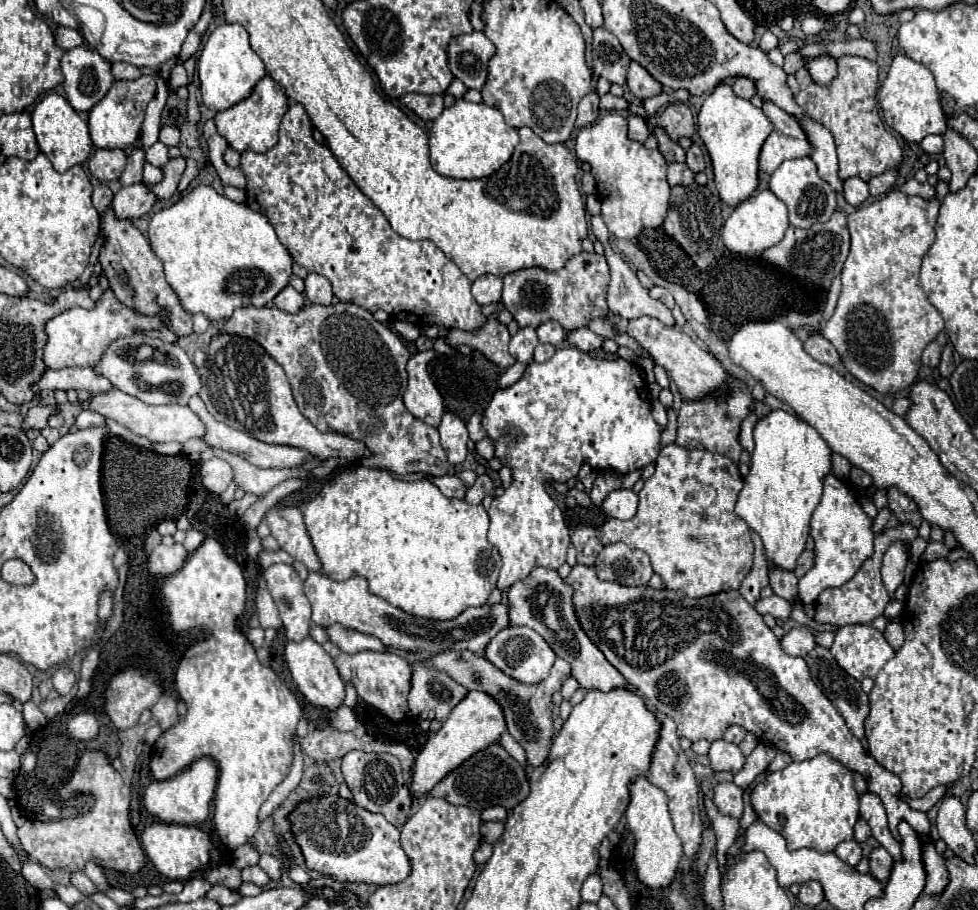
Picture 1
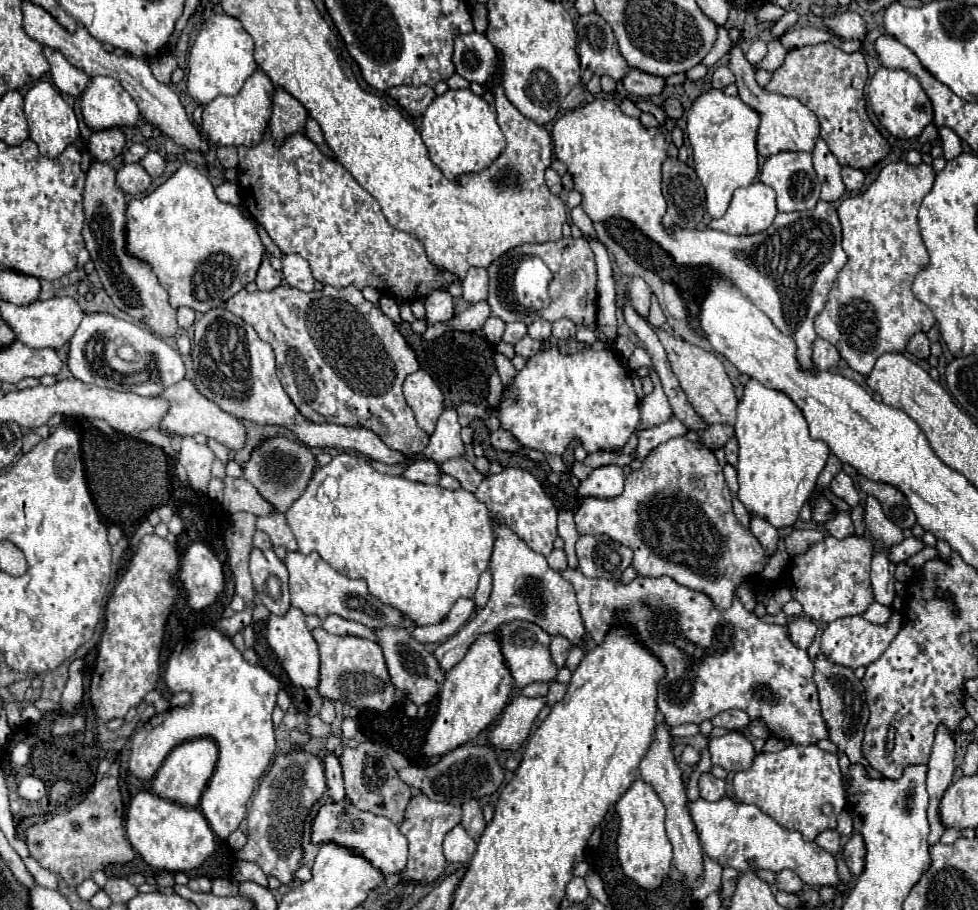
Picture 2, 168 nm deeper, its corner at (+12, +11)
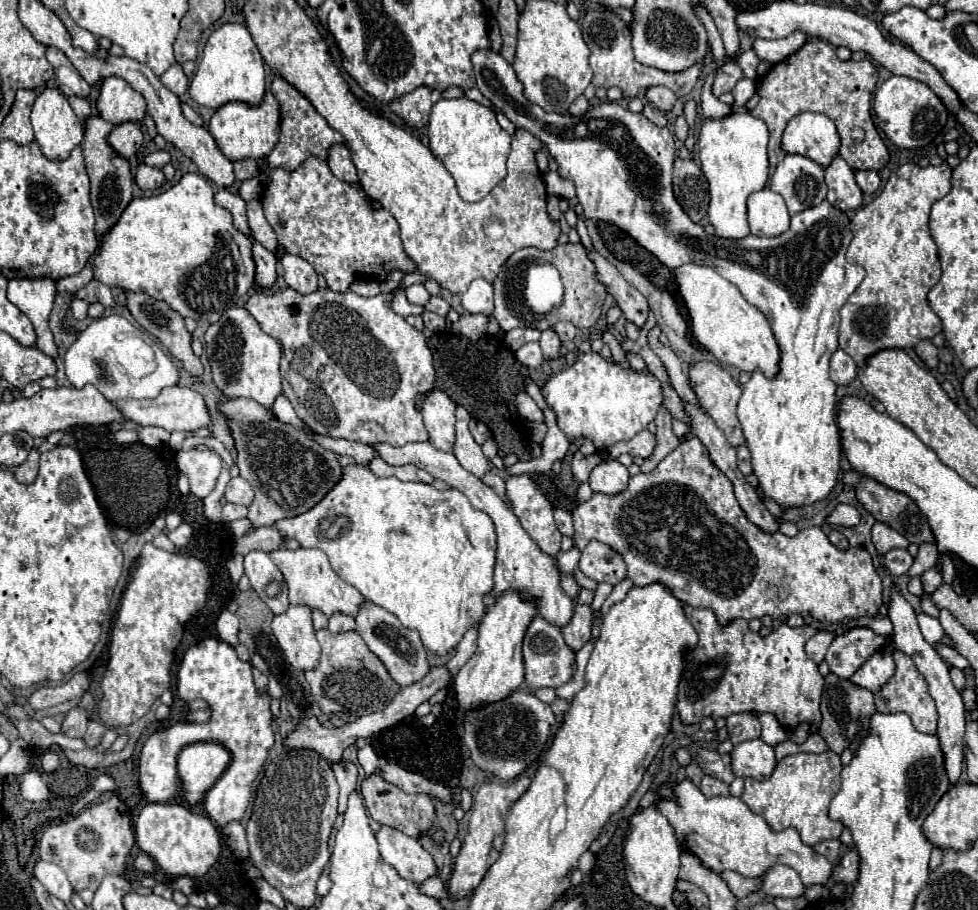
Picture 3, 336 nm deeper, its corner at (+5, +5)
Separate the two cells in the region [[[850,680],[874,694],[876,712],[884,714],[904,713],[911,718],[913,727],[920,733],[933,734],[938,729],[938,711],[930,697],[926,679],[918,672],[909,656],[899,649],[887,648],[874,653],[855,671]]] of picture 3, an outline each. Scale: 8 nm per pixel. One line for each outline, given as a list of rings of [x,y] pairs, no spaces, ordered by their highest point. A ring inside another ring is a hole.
[[[891,648],[877,651],[855,671],[850,680],[859,687],[869,689],[875,693],[881,686],[896,672],[896,665],[893,661]]]
[[[891,648],[891,653],[896,665],[896,672],[881,686],[879,691],[874,693],[876,712],[884,714],[905,712],[911,718],[913,727],[917,731],[935,735],[938,729],[938,711],[933,697],[930,697],[925,677],[918,672],[917,666],[905,653],[894,648]]]

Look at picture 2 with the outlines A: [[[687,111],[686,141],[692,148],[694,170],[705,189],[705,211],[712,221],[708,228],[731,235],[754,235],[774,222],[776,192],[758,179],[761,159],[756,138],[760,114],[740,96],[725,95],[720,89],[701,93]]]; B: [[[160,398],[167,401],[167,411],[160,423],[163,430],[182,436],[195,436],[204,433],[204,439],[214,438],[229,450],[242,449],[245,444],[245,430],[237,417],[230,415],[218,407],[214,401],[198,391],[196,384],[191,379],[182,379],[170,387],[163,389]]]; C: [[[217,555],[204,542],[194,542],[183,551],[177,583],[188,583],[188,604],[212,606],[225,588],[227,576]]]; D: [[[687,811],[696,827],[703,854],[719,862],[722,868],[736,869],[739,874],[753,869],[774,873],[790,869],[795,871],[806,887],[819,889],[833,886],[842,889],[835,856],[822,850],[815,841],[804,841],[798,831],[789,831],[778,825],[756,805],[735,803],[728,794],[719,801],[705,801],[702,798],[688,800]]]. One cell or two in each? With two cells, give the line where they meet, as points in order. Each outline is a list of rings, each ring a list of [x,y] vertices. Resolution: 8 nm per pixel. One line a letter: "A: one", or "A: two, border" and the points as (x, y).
A: two, border (757, 179), (746, 186), (739, 187), (732, 194), (723, 215), (712, 219)
B: one
C: one
D: one

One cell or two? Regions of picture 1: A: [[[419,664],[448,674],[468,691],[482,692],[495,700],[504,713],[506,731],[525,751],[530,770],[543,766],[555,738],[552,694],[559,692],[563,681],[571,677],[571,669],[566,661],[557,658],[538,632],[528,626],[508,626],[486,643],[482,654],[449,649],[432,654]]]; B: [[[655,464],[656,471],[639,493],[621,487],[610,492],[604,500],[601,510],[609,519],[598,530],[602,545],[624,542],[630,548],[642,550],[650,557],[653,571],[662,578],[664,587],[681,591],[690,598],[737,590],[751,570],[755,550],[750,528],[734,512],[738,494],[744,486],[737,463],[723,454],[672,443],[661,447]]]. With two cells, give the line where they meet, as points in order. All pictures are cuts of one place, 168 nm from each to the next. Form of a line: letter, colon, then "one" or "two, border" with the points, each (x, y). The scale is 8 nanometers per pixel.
A: two, border (482, 653), (506, 674), (523, 683), (536, 683), (543, 679), (557, 658)
B: two, border (638, 493), (637, 508), (632, 517), (624, 520), (609, 517)

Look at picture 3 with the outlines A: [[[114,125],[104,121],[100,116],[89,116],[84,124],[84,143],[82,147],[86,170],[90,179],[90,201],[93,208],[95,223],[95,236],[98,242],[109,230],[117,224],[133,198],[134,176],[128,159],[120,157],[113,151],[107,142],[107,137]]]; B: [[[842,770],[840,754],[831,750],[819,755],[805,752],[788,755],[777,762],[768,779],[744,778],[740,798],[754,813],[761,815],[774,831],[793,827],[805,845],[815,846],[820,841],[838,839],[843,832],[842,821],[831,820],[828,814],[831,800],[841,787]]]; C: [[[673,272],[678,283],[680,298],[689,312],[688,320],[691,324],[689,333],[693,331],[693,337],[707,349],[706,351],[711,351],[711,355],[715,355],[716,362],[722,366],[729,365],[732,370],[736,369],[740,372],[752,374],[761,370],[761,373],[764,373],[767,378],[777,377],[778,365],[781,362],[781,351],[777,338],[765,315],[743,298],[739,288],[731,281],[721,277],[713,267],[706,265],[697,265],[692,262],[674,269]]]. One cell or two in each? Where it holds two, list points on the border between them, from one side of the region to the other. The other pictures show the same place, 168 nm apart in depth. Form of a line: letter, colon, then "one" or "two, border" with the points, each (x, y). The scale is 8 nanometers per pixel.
A: one
B: one
C: one

